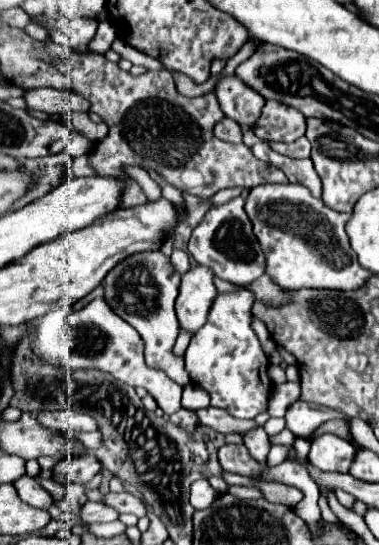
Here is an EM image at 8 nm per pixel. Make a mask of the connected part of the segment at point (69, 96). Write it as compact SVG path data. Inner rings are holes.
M30 89L24 95L28 109L38 109L48 115L58 113L64 115L66 111L90 111L90 101L74 91L62 91L62 89Z

